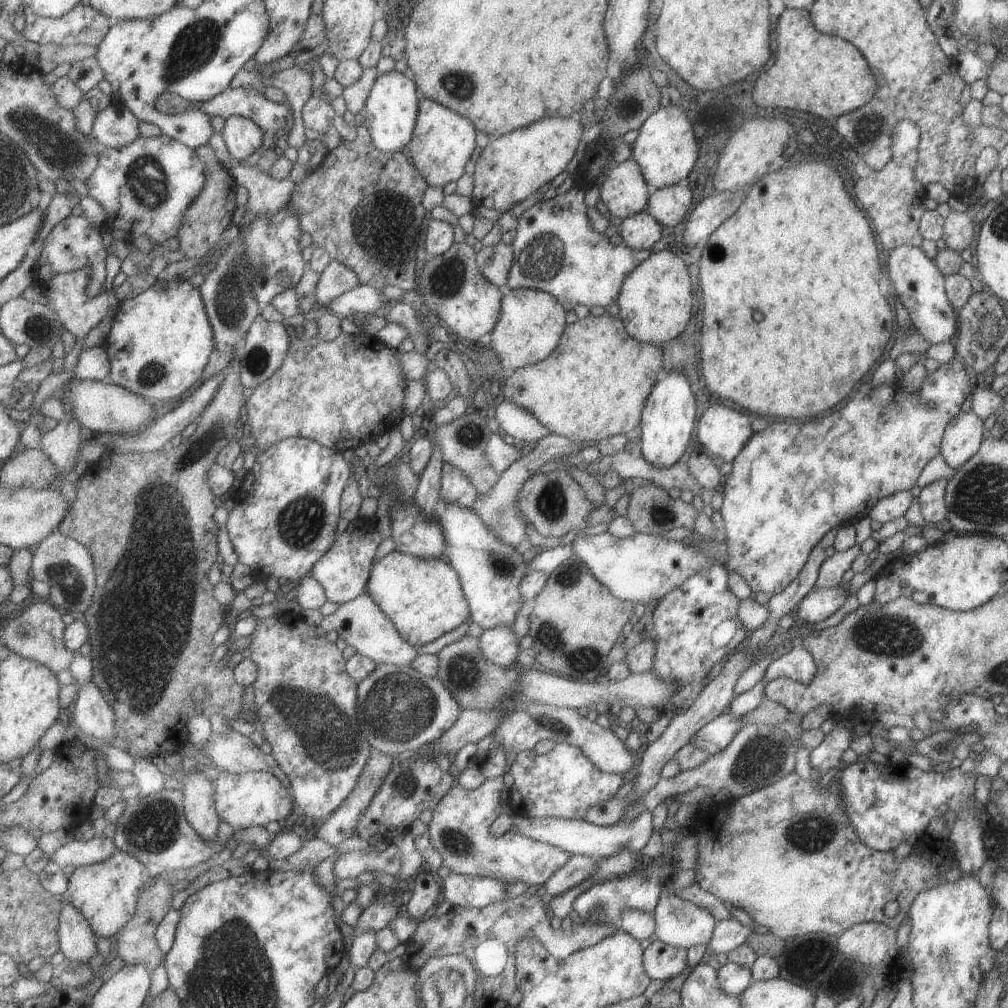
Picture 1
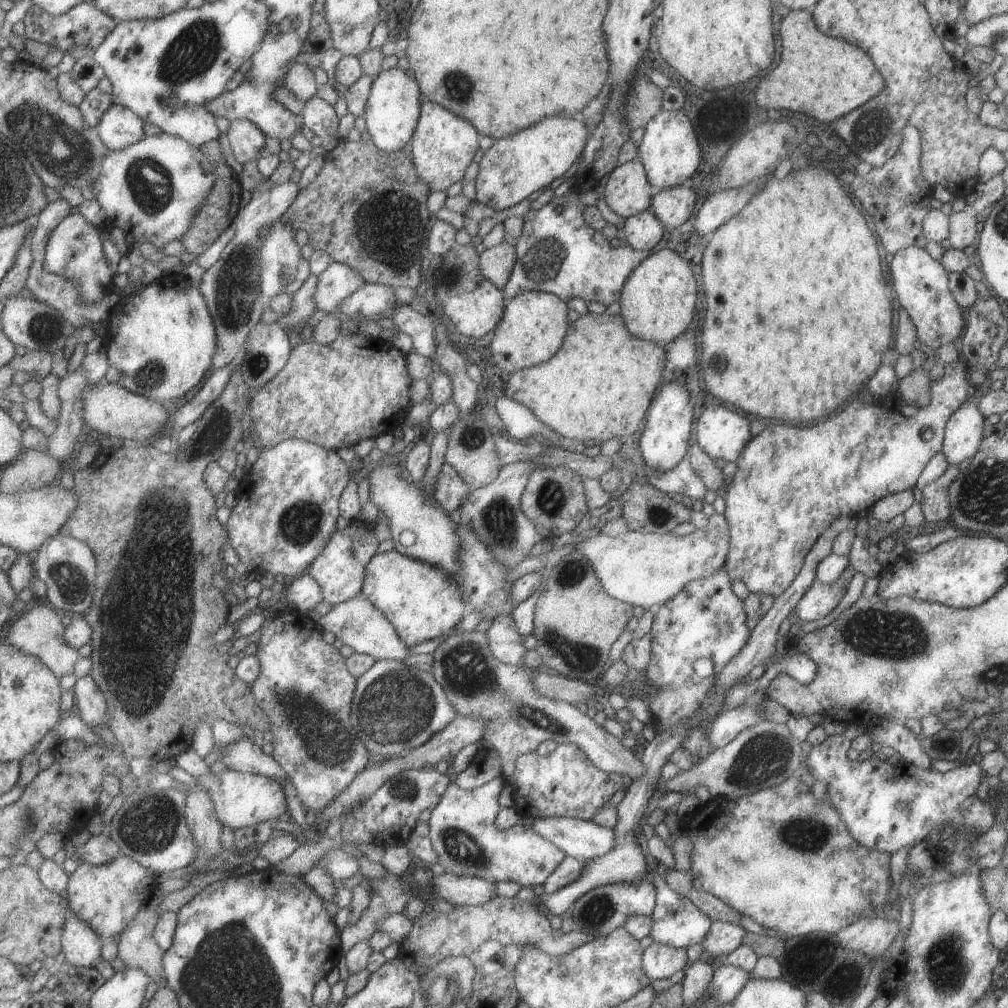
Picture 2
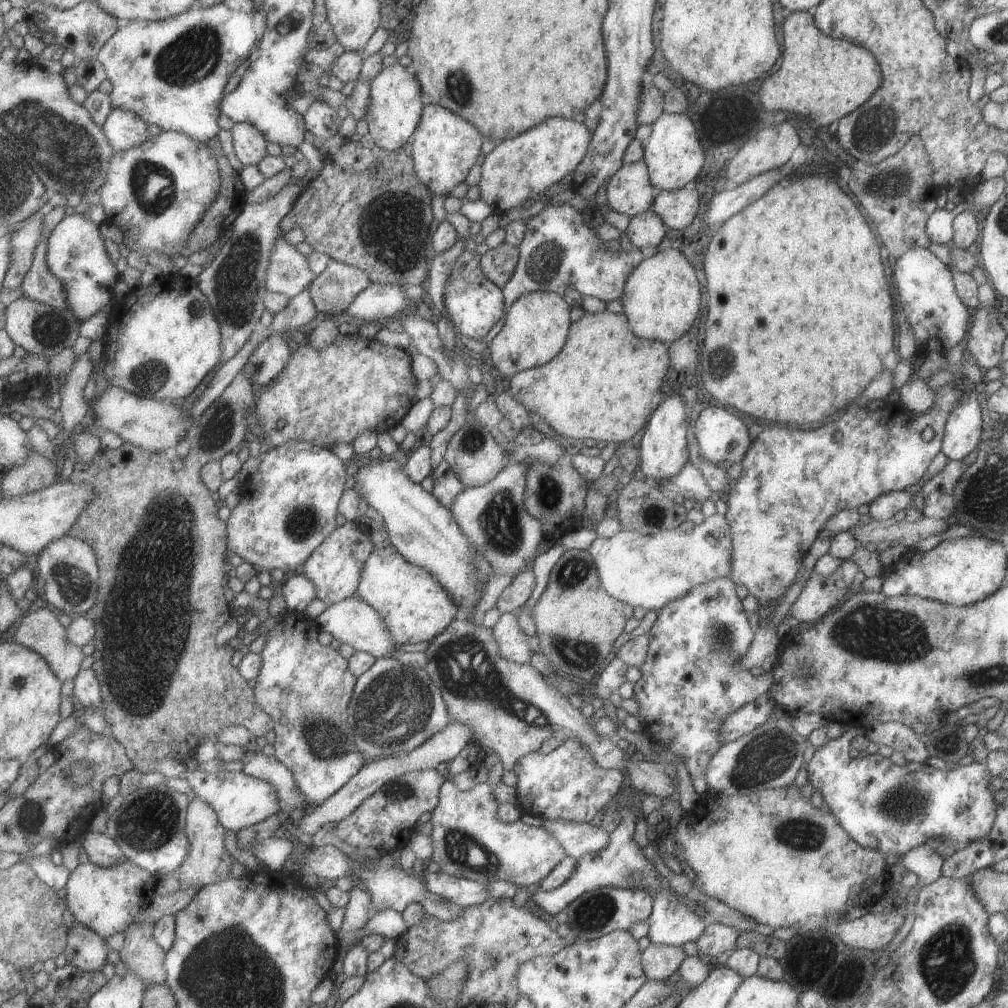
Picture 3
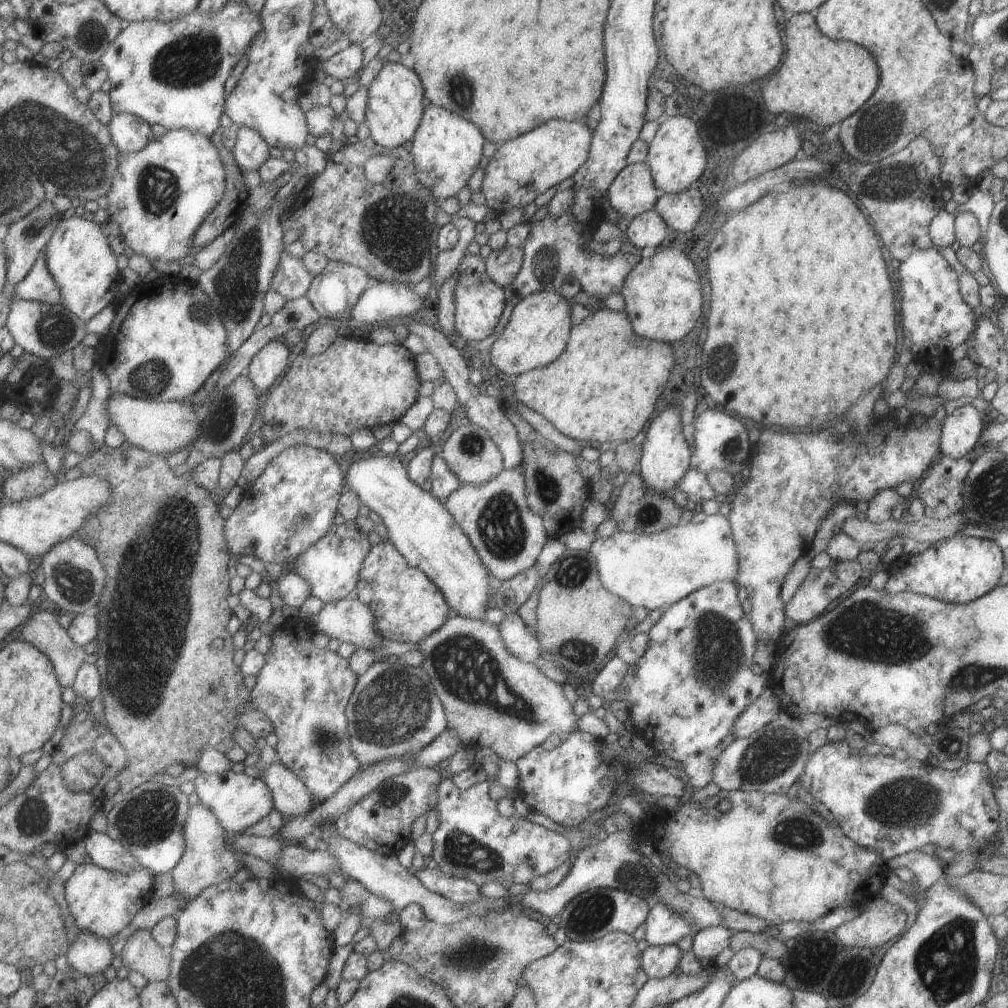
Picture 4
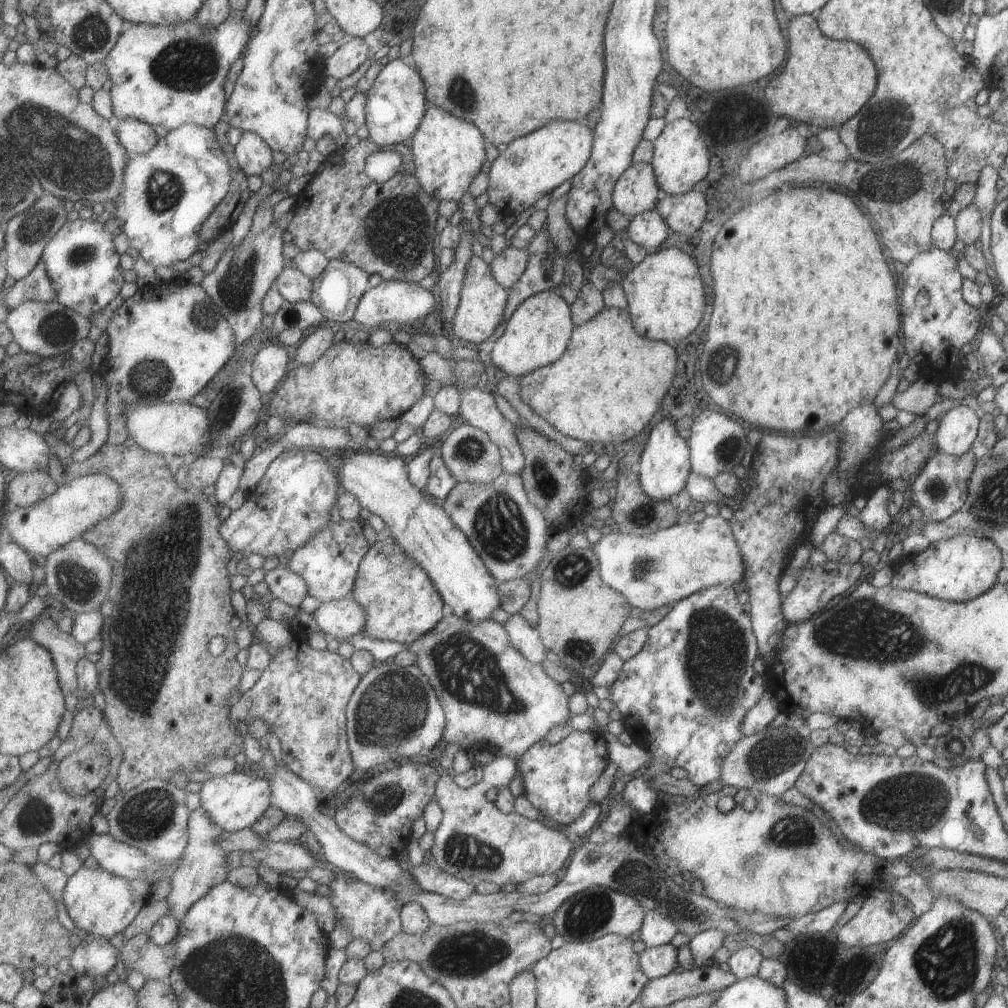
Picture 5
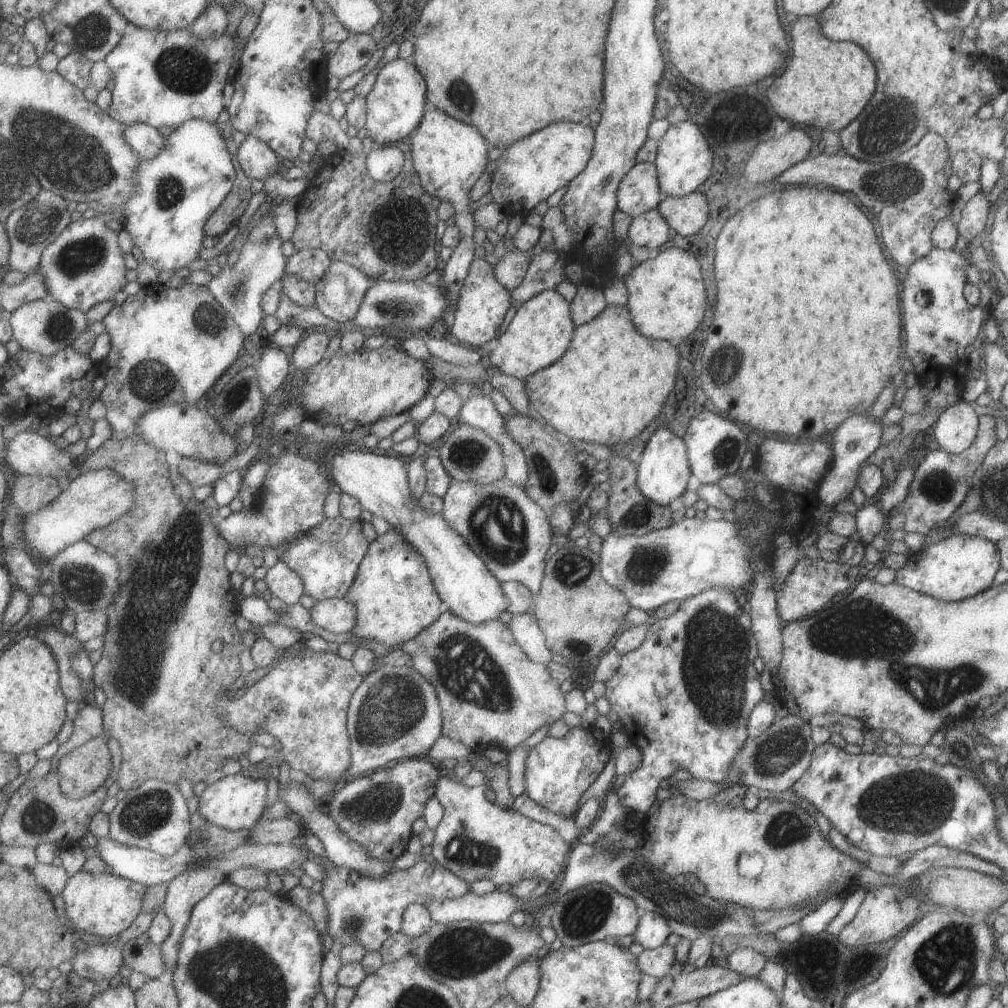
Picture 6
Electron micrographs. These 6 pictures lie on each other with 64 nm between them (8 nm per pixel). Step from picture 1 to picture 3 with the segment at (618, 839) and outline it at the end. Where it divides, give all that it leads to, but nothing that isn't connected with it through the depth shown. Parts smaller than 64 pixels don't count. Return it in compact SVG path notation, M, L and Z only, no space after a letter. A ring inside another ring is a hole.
M545 819L542 825L550 830L566 848L568 856L579 860L587 853L595 853L608 843L608 833L597 821L589 823L571 822L561 819Z

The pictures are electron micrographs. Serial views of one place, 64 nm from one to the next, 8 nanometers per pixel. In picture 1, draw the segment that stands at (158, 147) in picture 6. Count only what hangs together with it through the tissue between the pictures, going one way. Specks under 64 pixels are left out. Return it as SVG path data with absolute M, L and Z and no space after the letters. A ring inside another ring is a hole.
M109 106L95 118L92 137L100 146L121 149L141 137L139 118L127 106Z

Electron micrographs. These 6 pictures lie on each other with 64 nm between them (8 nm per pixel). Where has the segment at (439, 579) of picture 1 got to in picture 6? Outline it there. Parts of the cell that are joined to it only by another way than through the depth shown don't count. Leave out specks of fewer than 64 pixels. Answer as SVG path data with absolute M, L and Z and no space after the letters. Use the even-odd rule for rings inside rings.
M389 527L371 543L345 598L356 606L358 612L352 635L395 648L419 636L445 608L427 561L395 527Z

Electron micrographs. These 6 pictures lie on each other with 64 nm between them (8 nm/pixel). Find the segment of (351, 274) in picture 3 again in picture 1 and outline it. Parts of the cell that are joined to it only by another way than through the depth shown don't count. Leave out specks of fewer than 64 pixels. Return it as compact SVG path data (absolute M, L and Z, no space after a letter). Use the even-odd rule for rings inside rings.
M333 259L329 267L322 273L318 285L318 303L328 308L335 298L359 286L359 276L343 262Z

